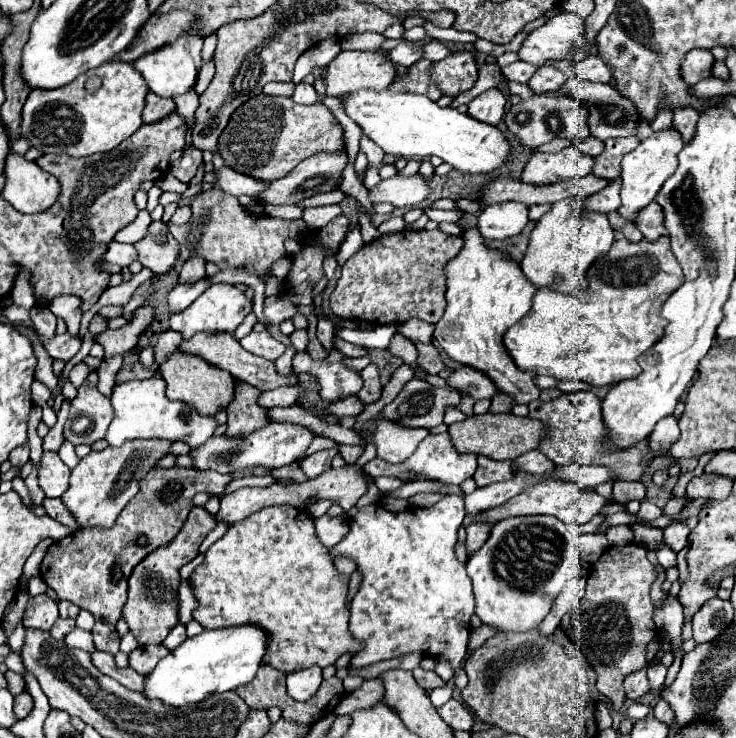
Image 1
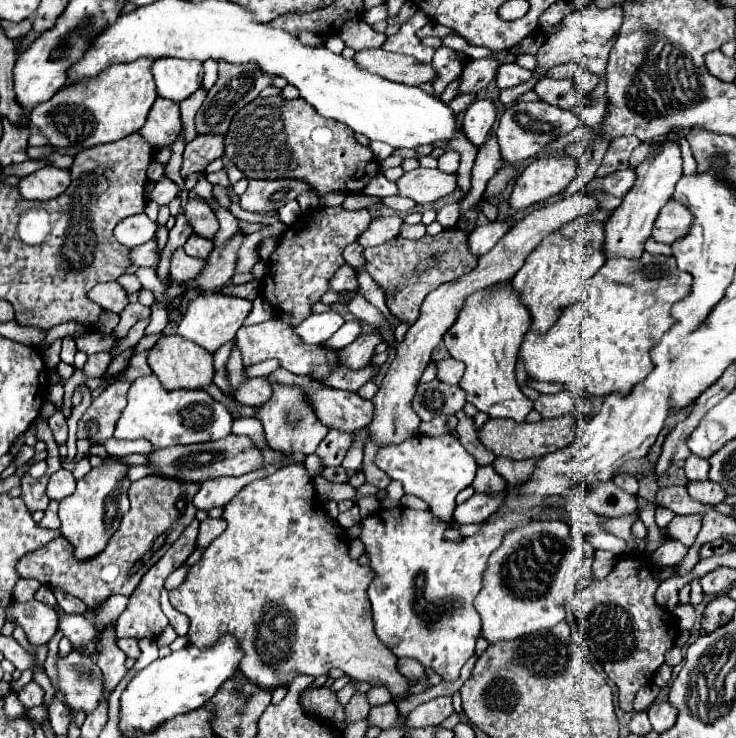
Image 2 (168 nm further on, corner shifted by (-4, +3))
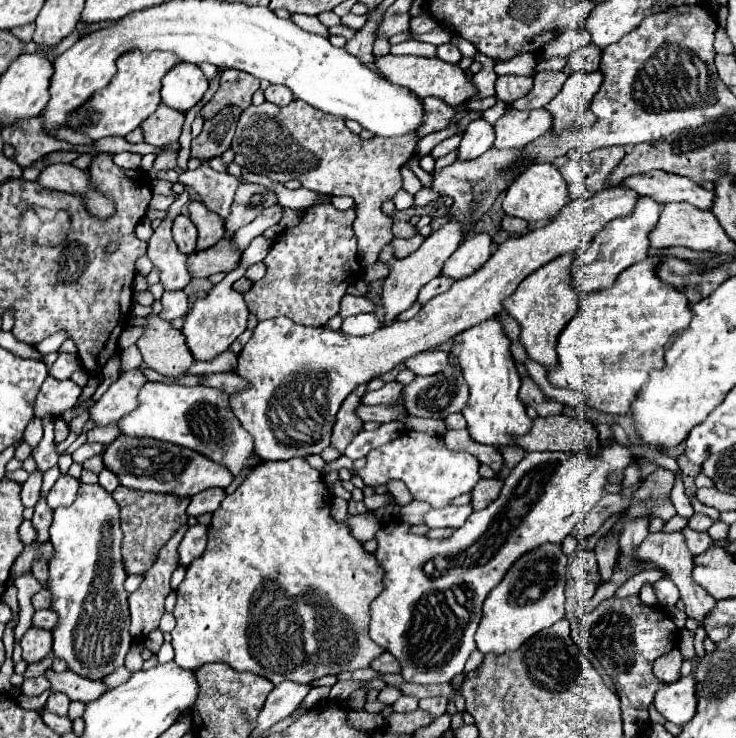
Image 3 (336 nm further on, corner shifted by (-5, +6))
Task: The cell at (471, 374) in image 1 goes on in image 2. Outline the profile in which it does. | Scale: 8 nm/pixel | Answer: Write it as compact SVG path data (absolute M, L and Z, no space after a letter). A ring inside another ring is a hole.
M441 359L441 361L435 361L437 365L437 379L441 379L443 383L449 383L449 385L457 385L463 377L463 369L465 365L461 365L459 361L455 359Z

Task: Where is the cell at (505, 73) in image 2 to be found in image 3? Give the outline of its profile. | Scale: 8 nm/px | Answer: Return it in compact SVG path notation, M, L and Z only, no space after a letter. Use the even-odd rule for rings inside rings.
M506 74L498 76L496 80L496 96L498 100L510 104L522 96L526 96L532 88L532 76L516 76L516 74Z

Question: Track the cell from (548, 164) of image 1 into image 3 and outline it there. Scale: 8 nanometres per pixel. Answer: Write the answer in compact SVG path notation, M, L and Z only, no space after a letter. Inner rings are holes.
M534 164L528 166L522 174L518 174L518 178L514 178L514 182L506 188L502 210L510 216L532 222L554 216L562 206L566 206L566 202L568 202L568 184L562 178L560 170L554 164Z

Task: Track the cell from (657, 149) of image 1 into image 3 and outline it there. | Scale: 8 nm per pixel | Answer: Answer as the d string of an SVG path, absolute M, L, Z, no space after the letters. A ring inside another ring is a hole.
M638 196L638 202L636 202L632 214L628 214L624 218L616 218L614 222L606 224L598 232L598 238L594 238L594 242L586 250L578 252L572 272L574 272L574 286L578 288L580 294L590 294L594 290L610 288L622 270L626 270L628 266L632 266L648 256L648 250L650 250L648 234L656 226L660 210L662 210L662 204L656 202L654 198Z

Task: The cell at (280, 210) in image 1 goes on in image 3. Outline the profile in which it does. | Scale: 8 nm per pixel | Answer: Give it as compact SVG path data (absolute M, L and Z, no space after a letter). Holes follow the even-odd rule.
M206 162L196 172L190 172L190 170L180 172L178 182L194 188L204 198L204 204L222 218L226 218L230 214L234 192L240 184L230 174L214 172L212 168L208 168Z

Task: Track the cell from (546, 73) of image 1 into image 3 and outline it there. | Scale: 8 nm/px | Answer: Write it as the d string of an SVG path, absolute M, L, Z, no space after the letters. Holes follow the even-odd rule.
M586 44L586 46L582 46L576 52L572 52L566 58L566 70L570 70L570 72L576 72L576 70L594 72L600 66L600 54L602 52L594 44Z

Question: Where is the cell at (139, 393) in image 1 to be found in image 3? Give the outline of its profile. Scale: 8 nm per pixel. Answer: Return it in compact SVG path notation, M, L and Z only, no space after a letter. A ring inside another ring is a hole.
M146 382L138 392L138 408L118 422L122 434L166 440L198 450L216 462L222 462L228 446L236 442L236 426L240 426L240 422L232 414L226 392L210 386L180 386L164 382Z

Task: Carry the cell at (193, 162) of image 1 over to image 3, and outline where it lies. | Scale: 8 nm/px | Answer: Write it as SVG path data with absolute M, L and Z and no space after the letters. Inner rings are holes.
M222 110L214 118L206 120L202 132L192 140L190 158L210 160L222 156L230 148L238 114L240 110Z

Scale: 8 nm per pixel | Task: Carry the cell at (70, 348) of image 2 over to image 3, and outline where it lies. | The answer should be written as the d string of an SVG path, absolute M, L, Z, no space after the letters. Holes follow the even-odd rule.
M60 352L58 360L54 362L54 366L50 366L50 376L56 380L68 380L72 372L80 370L80 358L78 354L68 354L68 352Z

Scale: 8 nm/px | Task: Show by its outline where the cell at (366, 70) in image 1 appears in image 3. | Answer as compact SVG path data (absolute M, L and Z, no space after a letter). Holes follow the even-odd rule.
M386 54L386 56L374 56L374 64L376 68L390 78L390 82L398 84L398 86L406 86L410 90L414 90L420 98L426 96L436 96L440 100L444 100L450 106L458 106L464 104L466 100L470 100L476 90L472 80L466 78L466 74L448 62L442 62L438 58L420 58L420 56L394 56L394 54Z

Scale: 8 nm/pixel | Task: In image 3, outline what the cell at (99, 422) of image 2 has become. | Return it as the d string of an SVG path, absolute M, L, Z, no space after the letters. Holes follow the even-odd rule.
M140 370L122 372L120 378L114 384L110 384L110 388L102 394L102 398L94 402L94 406L90 408L90 420L96 426L110 426L122 420L138 406L136 396L144 382L146 378Z

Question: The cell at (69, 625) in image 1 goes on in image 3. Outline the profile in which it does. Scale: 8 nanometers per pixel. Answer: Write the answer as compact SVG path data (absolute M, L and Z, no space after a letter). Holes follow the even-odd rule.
M42 588L38 594L32 596L32 606L34 606L34 610L50 608L50 604L52 604L52 596L50 596L50 592L44 590L44 588Z

